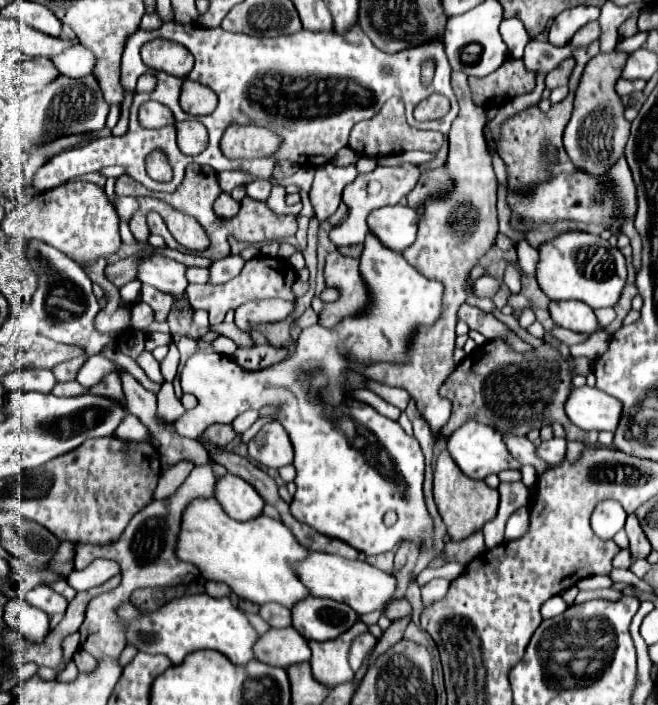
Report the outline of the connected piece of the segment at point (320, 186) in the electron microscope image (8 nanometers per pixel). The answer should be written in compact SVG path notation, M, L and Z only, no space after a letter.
M323 164L315 170L315 180L309 190L311 204L315 208L315 218L323 224L339 206L343 188L357 176L355 164L347 168L337 168L333 164Z

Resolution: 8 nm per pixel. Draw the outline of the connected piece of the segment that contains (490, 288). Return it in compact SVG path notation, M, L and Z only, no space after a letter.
M481 276L475 280L475 292L477 296L485 296L485 298L491 298L497 290L497 282L491 278L491 276Z

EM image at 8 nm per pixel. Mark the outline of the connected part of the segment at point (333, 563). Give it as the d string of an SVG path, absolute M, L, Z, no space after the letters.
M311 552L303 564L295 564L295 572L299 572L303 584L311 588L313 596L321 598L333 598L337 602L349 604L355 612L367 614L367 612L385 612L385 608L395 600L397 592L397 580L393 574L387 574L367 562L361 560L347 560L339 556L327 556L323 552Z

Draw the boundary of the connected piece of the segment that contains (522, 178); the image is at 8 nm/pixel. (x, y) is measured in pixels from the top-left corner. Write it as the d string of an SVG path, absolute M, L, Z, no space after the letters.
M598 39L585 48L575 50L573 57L576 66L569 80L569 96L563 102L553 104L549 112L541 112L537 106L527 108L525 112L509 118L503 124L503 132L501 132L501 140L499 140L499 156L507 164L509 188L519 188L519 184L535 184L535 180L549 180L551 176L555 176L555 172L571 172L573 164L563 148L561 136L563 136L563 130L571 118L573 98L575 98L575 90L579 86L581 74L583 74L588 61L599 52Z

